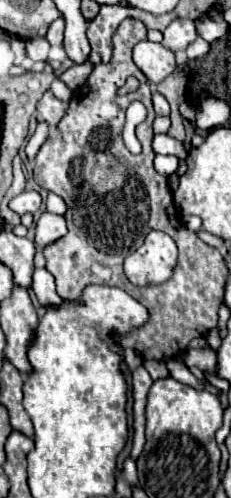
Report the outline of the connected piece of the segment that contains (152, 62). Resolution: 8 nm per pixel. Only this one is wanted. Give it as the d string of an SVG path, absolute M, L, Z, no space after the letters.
M140 41L134 47L134 63L152 83L160 83L176 69L174 53L164 45L152 41Z

